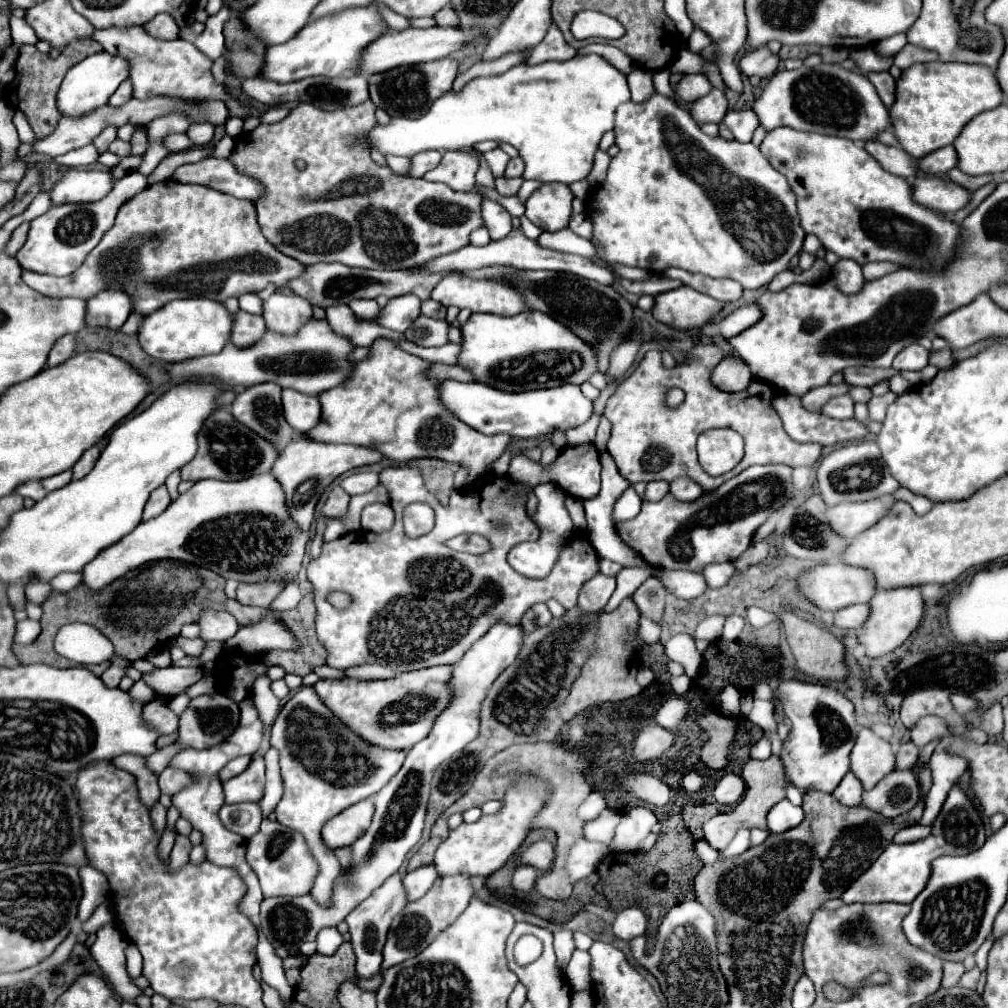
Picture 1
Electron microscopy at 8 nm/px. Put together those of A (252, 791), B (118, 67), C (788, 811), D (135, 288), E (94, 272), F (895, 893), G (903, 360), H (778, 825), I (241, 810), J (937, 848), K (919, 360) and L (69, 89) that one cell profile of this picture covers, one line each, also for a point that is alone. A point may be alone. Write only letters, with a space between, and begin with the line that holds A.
A
B L
C H
D E
F J
G K
I

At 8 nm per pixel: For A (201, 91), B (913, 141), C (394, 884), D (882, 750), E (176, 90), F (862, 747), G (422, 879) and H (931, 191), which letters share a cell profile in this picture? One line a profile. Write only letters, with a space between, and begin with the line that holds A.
A E
B
C
D F
G
H

